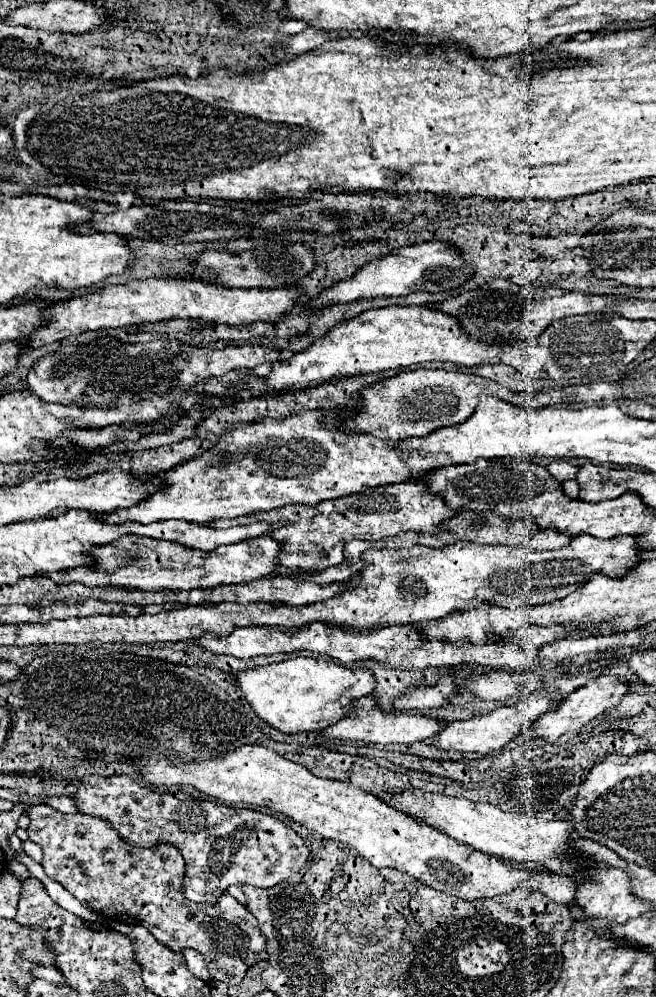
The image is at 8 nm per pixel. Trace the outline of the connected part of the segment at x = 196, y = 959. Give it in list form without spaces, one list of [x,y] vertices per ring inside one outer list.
[[[183,949],[183,957],[185,957],[185,961],[187,961],[189,971],[191,971],[195,977],[199,977],[199,979],[203,979],[203,981],[209,981],[209,979],[211,979],[211,975],[207,973],[207,967],[203,965],[203,957],[199,957],[199,953],[195,953],[193,949]]]

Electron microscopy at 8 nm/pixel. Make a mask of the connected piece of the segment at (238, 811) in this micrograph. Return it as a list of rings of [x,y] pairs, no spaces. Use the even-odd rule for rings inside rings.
[[[83,775],[73,801],[81,813],[109,821],[129,845],[144,848],[158,843],[175,845],[185,859],[187,879],[183,879],[183,895],[195,903],[215,905],[229,885],[269,889],[295,875],[309,859],[309,849],[301,835],[275,815],[245,807],[227,807],[215,799],[193,797],[183,791],[159,793],[139,785],[129,775]]]

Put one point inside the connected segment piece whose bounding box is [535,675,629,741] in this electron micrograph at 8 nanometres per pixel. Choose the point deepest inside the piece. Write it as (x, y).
(585, 703)

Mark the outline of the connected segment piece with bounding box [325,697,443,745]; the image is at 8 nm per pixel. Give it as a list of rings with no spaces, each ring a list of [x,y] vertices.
[[[363,697],[357,701],[353,713],[345,717],[343,721],[337,721],[335,725],[329,725],[325,729],[327,739],[345,739],[345,741],[363,741],[363,743],[417,743],[435,737],[443,729],[443,721],[435,717],[425,717],[425,715],[413,715],[413,713],[393,713],[393,711],[383,711],[379,707],[379,701],[375,697]]]

